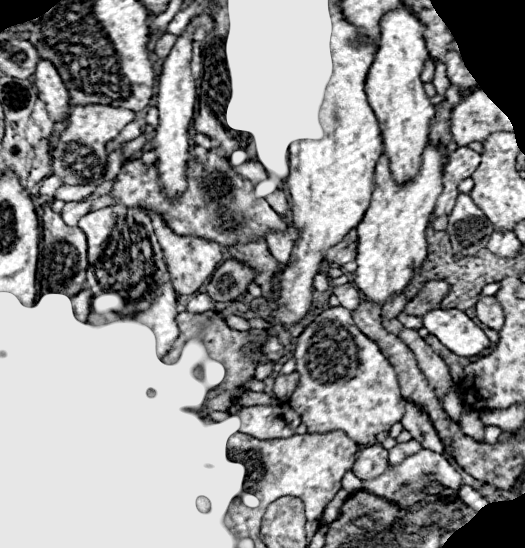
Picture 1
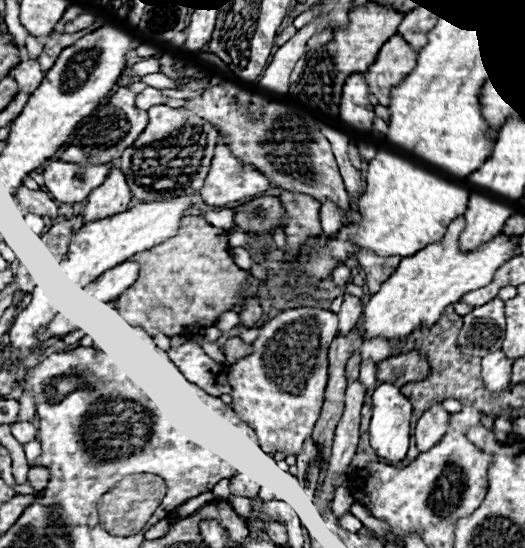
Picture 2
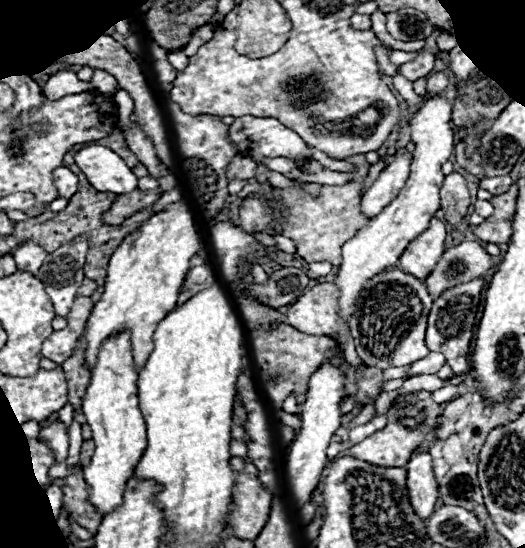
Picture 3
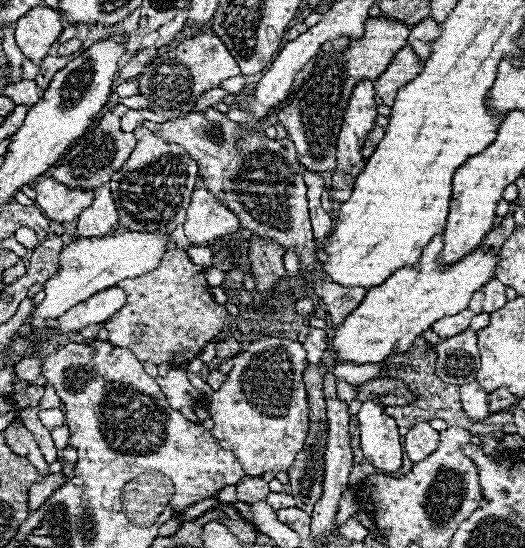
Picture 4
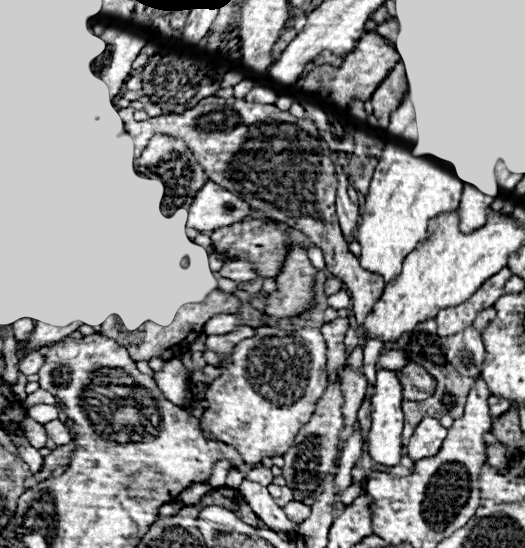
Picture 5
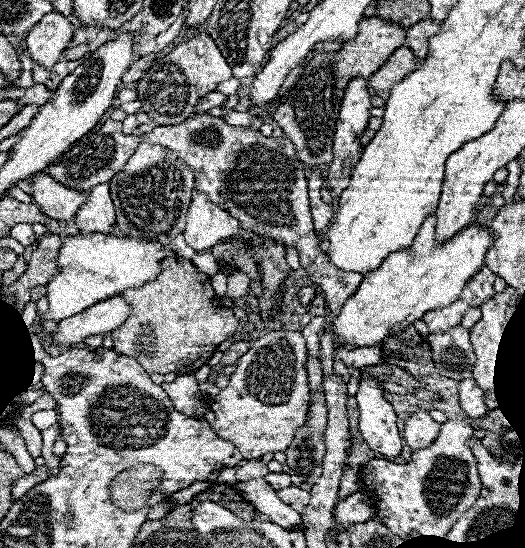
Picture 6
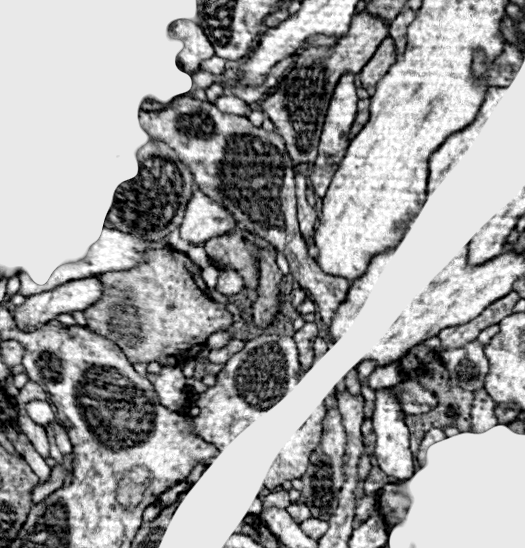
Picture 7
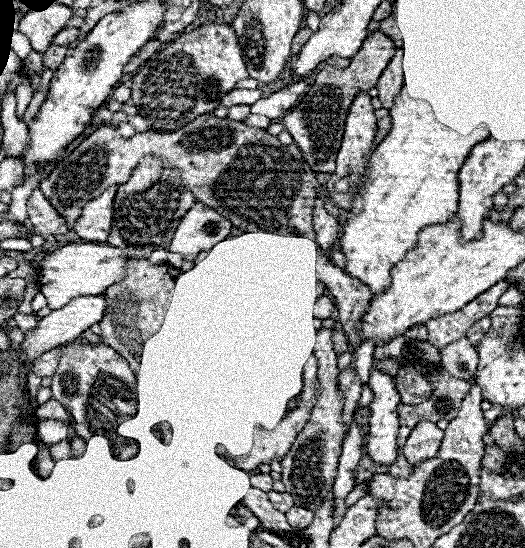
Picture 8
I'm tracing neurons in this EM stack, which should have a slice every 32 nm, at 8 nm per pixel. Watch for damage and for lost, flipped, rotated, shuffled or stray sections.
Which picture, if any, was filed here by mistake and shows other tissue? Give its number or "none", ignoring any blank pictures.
none

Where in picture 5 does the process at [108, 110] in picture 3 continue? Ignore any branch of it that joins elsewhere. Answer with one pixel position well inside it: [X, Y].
[441, 495]

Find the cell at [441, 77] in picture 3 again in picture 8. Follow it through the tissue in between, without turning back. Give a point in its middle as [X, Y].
[46, 366]

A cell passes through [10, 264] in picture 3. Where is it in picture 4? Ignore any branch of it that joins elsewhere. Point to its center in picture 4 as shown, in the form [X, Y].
[503, 400]

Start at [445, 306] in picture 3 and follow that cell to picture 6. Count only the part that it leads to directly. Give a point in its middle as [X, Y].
[104, 154]

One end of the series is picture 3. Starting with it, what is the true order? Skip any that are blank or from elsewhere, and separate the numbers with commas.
3, 1, 2, 4, 6, 7, 5, 8

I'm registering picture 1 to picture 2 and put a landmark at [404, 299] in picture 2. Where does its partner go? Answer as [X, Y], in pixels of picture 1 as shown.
[384, 254]

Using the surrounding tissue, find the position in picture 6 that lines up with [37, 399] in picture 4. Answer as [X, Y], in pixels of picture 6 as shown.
[31, 401]

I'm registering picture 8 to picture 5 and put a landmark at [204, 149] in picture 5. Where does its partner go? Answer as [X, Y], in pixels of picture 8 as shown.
[196, 167]

